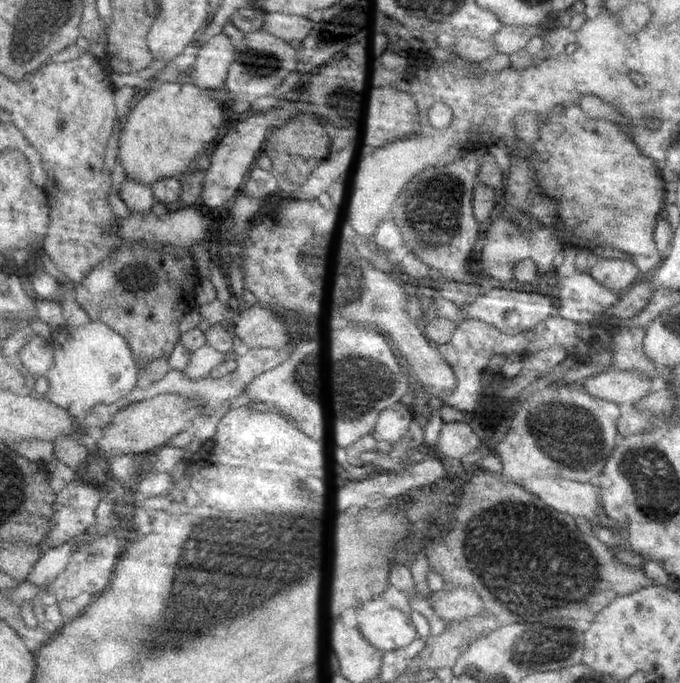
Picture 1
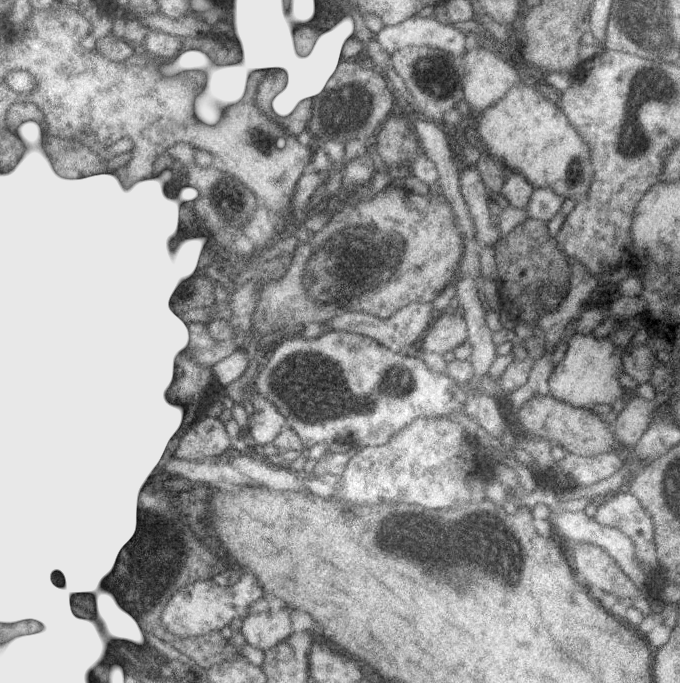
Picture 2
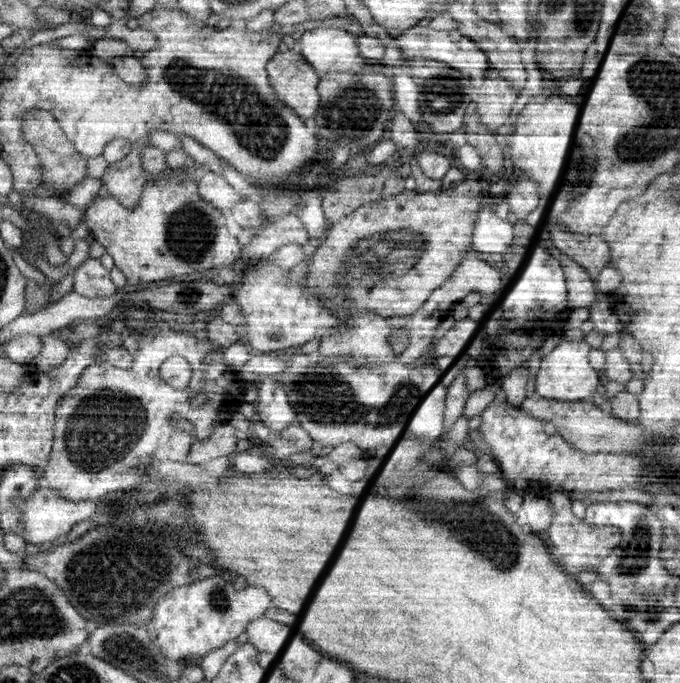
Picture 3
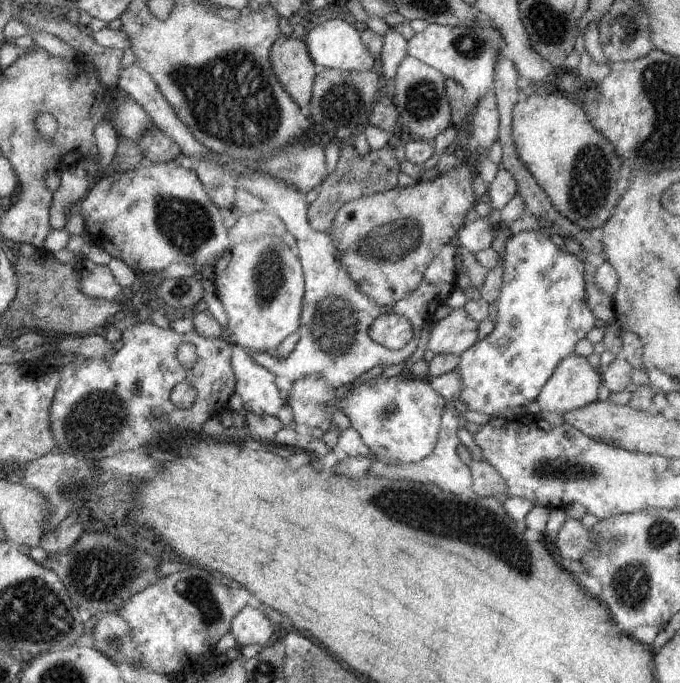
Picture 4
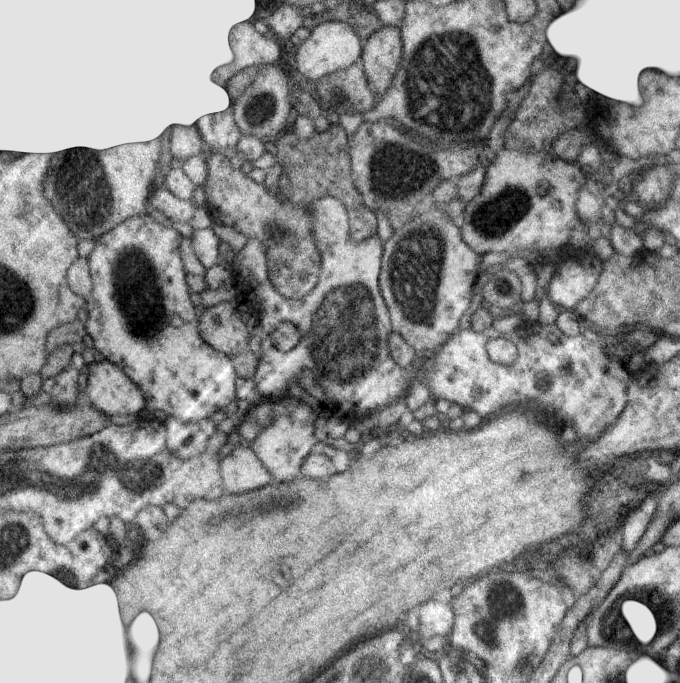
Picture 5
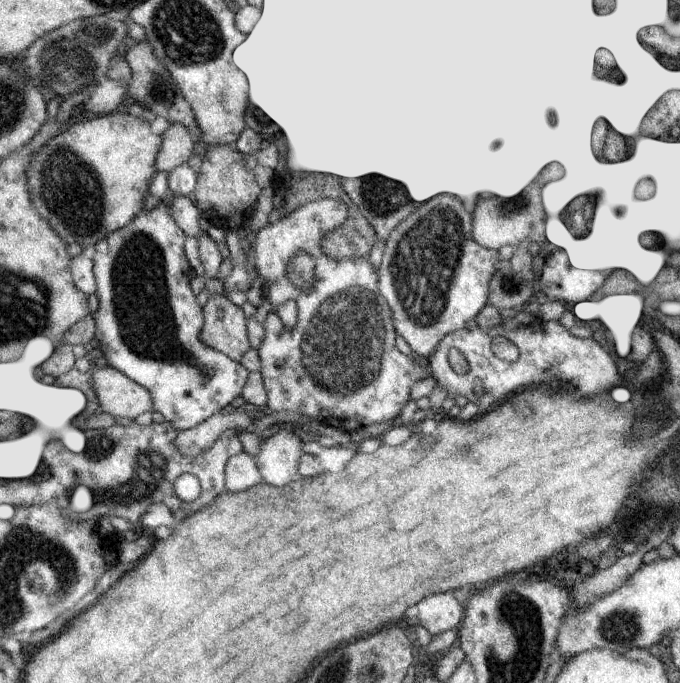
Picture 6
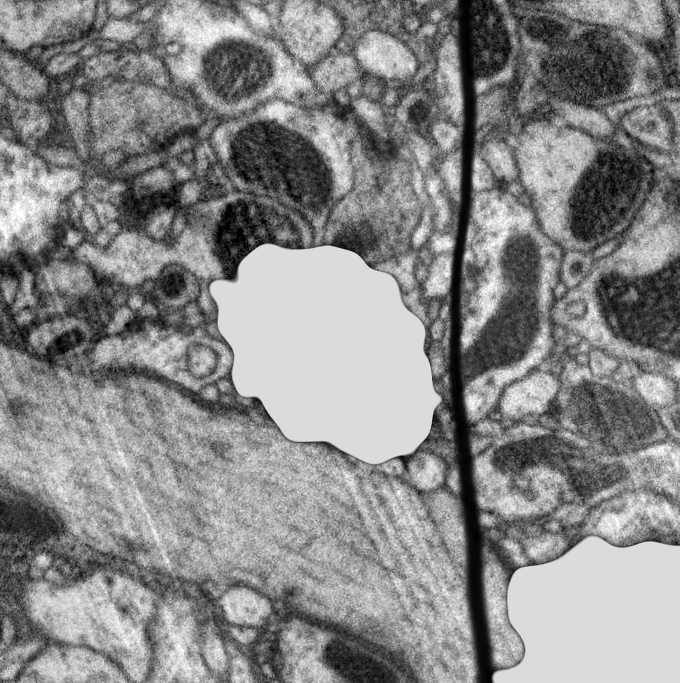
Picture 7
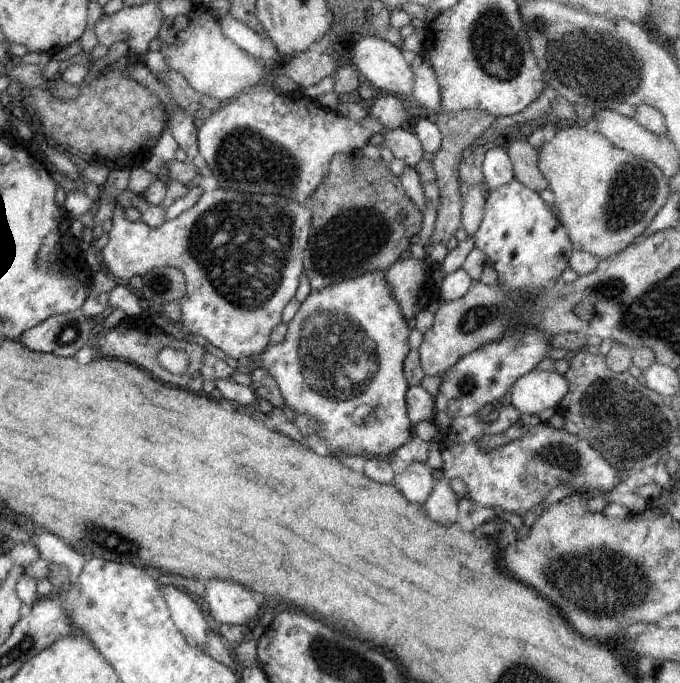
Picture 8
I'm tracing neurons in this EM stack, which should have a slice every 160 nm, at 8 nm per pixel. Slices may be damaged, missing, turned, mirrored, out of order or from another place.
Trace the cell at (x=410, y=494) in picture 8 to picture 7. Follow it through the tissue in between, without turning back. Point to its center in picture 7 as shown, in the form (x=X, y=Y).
(x=426, y=473)

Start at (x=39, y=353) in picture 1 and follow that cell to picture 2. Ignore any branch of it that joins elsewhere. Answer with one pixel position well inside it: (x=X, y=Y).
(x=639, y=361)

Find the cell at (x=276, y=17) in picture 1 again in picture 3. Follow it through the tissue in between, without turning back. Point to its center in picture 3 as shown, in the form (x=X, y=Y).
(x=454, y=49)

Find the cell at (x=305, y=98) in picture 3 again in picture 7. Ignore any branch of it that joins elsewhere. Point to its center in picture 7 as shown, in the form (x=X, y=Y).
(x=309, y=29)

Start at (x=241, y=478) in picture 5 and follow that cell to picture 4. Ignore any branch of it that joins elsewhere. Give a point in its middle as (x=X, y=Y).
(x=444, y=469)

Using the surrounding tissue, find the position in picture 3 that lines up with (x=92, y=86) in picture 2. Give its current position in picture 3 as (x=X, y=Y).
(x=96, y=88)

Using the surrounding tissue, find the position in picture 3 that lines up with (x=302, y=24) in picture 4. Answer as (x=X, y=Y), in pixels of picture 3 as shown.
(x=307, y=26)

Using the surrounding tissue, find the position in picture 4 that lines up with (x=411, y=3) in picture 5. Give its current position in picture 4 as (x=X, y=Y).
(x=268, y=3)

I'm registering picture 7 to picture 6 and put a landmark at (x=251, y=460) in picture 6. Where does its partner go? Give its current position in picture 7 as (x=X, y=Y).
(x=447, y=459)

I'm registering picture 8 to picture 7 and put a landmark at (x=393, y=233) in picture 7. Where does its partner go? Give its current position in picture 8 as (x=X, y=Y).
(x=380, y=234)

